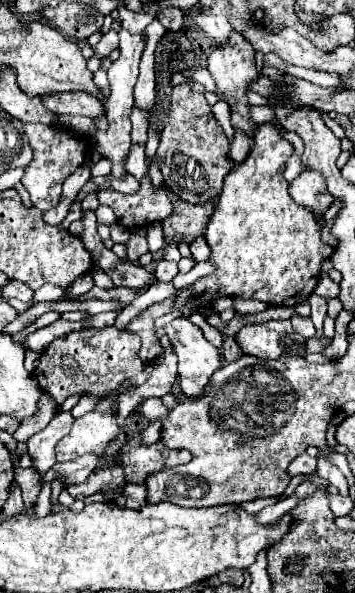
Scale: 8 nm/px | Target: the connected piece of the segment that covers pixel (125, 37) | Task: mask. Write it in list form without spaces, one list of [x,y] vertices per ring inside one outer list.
[[[125,28],[119,30],[119,50],[121,50],[121,56],[119,56],[119,60],[113,62],[113,66],[107,72],[109,74],[109,84],[111,84],[111,96],[105,102],[105,116],[107,116],[107,122],[109,122],[109,130],[107,132],[95,132],[95,136],[93,136],[93,148],[101,156],[113,160],[113,176],[117,176],[117,178],[121,178],[125,174],[123,160],[125,160],[125,156],[129,152],[129,146],[131,146],[131,138],[129,138],[129,130],[131,130],[129,112],[133,108],[133,86],[137,82],[139,60],[141,60],[143,48],[145,48],[143,34],[131,34]]]

